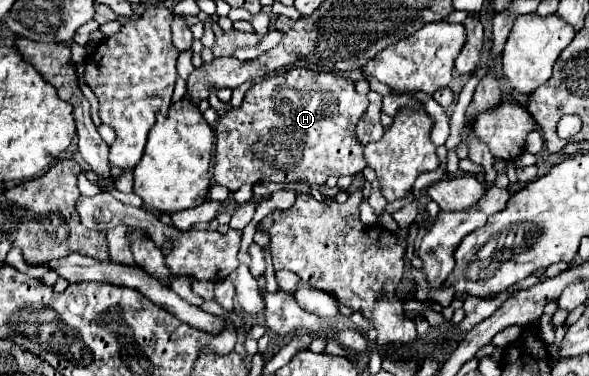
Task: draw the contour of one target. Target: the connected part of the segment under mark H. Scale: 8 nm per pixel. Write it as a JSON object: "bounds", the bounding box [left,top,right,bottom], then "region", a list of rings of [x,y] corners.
{"bounds":[214,68,368,190],"region":[[[290,68],[290,70],[282,70],[274,76],[268,76],[268,78],[262,78],[258,80],[246,94],[244,98],[244,104],[240,108],[232,108],[226,116],[220,118],[218,126],[216,126],[216,164],[214,164],[214,178],[220,186],[226,186],[228,190],[238,190],[242,184],[250,182],[260,182],[260,180],[266,180],[266,182],[292,182],[292,180],[298,180],[298,178],[308,178],[316,184],[324,184],[328,180],[328,176],[354,176],[354,174],[360,174],[364,168],[366,168],[366,160],[364,160],[364,146],[358,142],[356,138],[356,124],[360,120],[360,116],[366,112],[368,108],[368,98],[366,96],[360,96],[356,90],[354,90],[354,80],[348,78],[348,76],[342,76],[342,74],[328,74],[328,72],[312,72],[312,70],[306,70],[306,68]]]}

